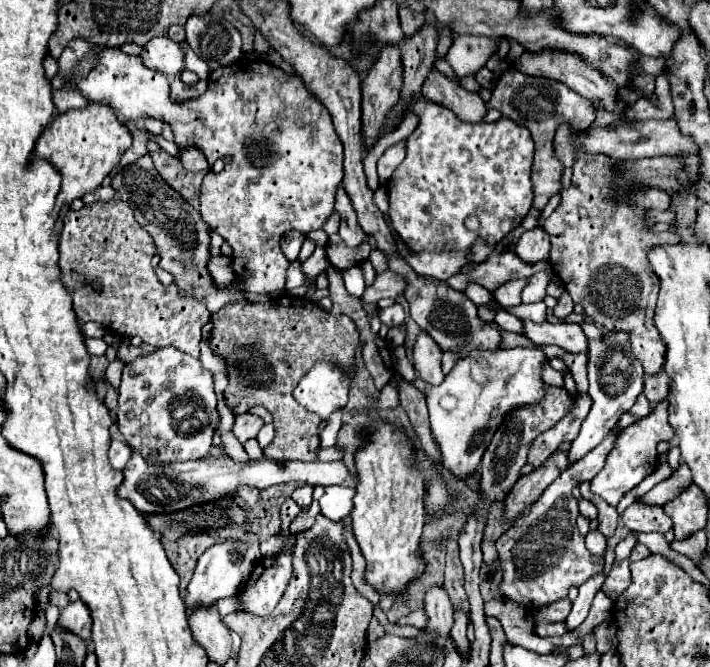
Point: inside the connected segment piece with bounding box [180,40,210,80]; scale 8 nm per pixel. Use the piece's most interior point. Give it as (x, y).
(191, 62)

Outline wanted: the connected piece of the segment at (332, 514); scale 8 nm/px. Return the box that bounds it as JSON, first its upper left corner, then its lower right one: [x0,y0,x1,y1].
[320,486,354,520]

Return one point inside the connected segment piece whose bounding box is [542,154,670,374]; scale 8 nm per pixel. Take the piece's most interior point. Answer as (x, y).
(598, 248)

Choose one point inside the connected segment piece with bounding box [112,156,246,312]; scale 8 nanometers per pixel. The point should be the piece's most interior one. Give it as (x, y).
(182, 238)

